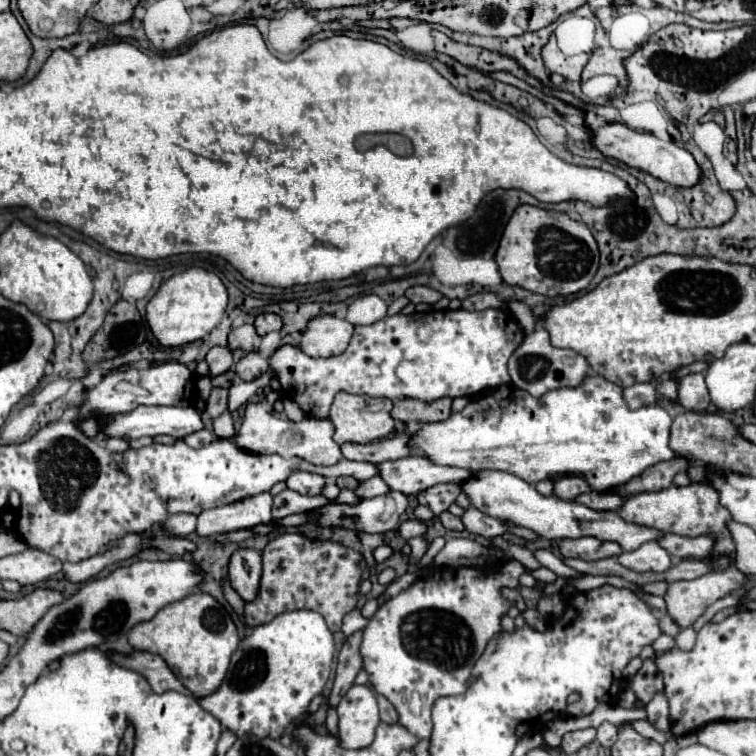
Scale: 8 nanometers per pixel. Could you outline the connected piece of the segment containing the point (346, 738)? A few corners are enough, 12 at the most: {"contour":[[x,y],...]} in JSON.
{"contour":[[352,685],[338,711],[346,749],[374,741],[380,723],[370,687]]}

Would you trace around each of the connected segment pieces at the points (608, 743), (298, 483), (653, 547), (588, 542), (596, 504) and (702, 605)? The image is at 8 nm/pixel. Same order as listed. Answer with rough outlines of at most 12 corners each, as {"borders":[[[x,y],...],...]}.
{"borders":[[[612,723],[598,727],[596,739],[610,749],[618,737],[618,727]],[[294,471],[286,479],[288,489],[302,495],[320,495],[322,475]],[[648,541],[622,553],[618,563],[632,571],[668,571],[670,555]],[[596,537],[562,539],[562,557],[598,561],[622,547]],[[590,491],[576,499],[594,511],[618,511],[622,495]],[[734,565],[670,583],[666,613],[680,629],[746,581]]]}

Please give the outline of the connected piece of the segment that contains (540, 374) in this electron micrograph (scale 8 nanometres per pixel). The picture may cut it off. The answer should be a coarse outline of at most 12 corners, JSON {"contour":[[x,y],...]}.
{"contour":[[526,335],[508,361],[512,385],[528,393],[578,387],[588,361]]}

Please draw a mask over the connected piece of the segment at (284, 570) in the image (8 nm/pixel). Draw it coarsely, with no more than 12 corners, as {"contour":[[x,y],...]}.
{"contour":[[282,533],[242,621],[318,611],[332,633],[356,607],[366,561],[336,541]]}

